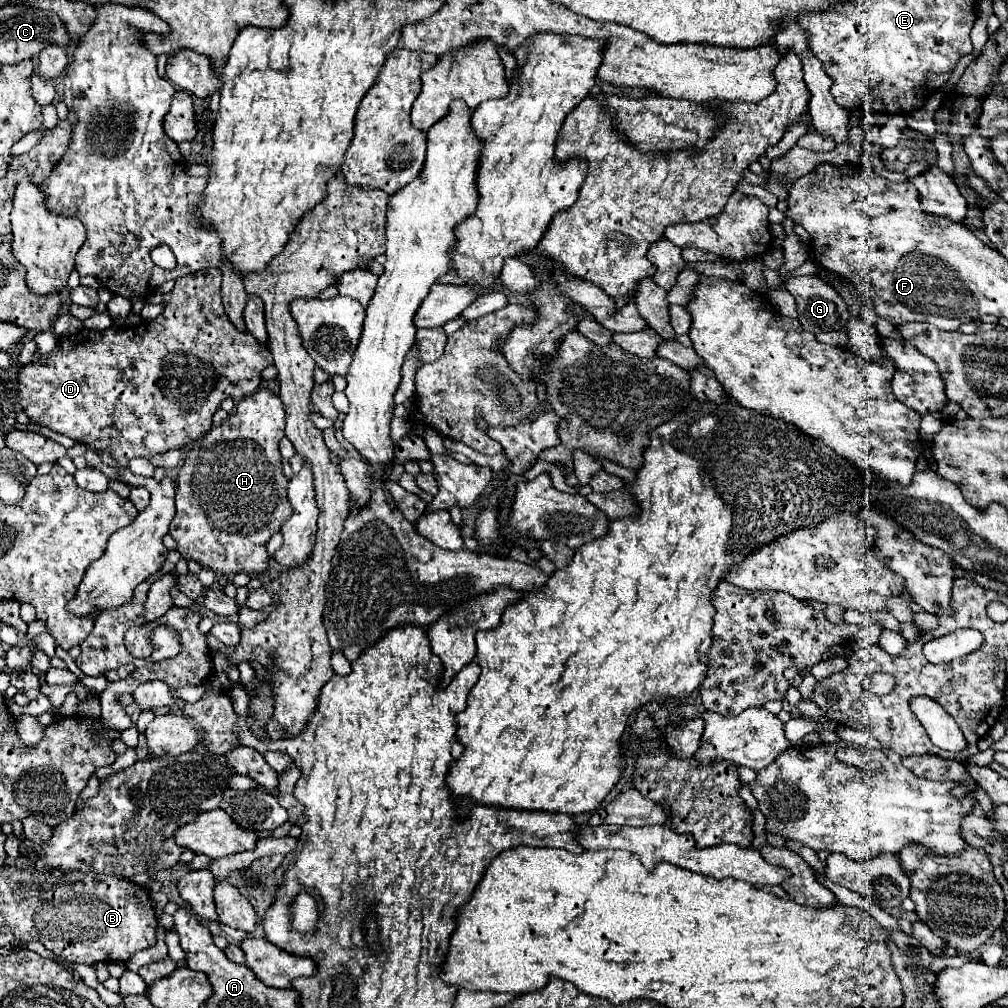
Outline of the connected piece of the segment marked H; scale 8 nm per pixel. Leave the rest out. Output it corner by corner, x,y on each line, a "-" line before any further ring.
261,388
255,394
243,398
223,424
209,430
189,446
177,478
177,514
169,528
169,534
179,544
177,550
185,560
197,560
205,568
223,574
265,572
269,560
265,546
271,534
275,534
293,512
287,500
287,478
283,476
279,454
279,440
283,436
283,402
269,388

